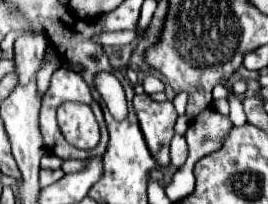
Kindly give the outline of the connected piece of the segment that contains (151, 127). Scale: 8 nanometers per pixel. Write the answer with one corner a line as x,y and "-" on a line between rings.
146,93
134,97
134,111
140,121
140,129
148,143
152,157
160,167
170,163
170,139
174,135
176,109
170,101
156,103

